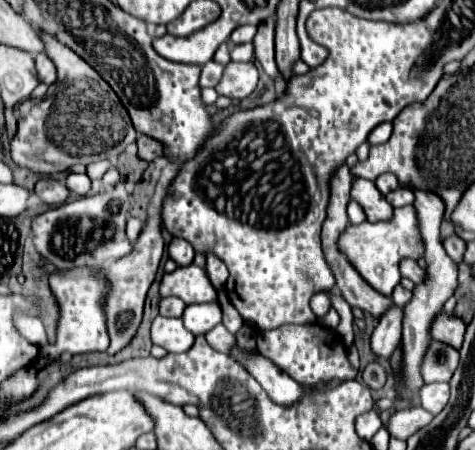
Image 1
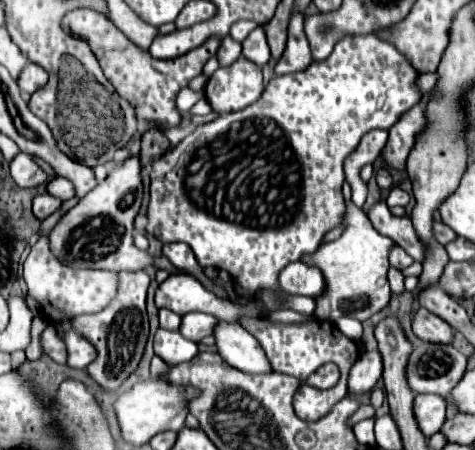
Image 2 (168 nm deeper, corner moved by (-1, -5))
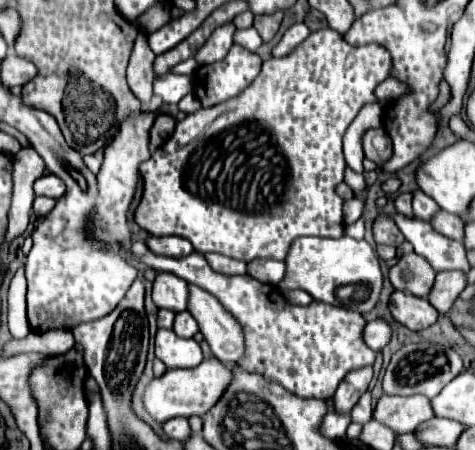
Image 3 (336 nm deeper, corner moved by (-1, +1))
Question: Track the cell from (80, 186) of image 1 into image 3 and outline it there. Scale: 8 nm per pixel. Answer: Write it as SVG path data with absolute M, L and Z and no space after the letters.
M46 174L34 182L34 192L36 192L36 196L48 196L48 198L58 200L66 192L66 186L58 176Z

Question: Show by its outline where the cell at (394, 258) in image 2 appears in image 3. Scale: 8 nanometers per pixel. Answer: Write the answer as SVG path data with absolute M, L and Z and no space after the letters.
M378 216L374 222L374 240L376 244L388 244L398 248L404 242L402 232L398 232L398 226L388 216Z

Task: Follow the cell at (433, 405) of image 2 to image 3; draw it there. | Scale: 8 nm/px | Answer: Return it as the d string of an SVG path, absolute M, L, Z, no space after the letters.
M384 394L372 414L376 420L382 420L386 426L390 426L396 434L414 432L422 422L432 420L434 408L430 400L422 394L414 396L388 396Z

